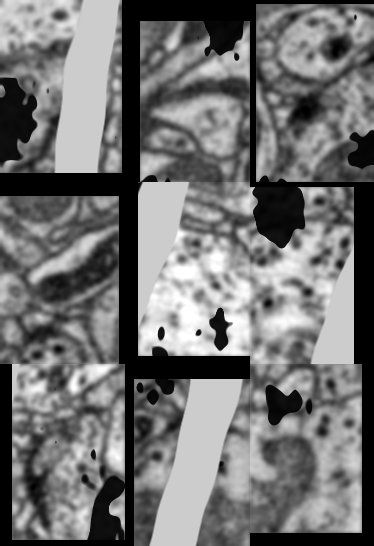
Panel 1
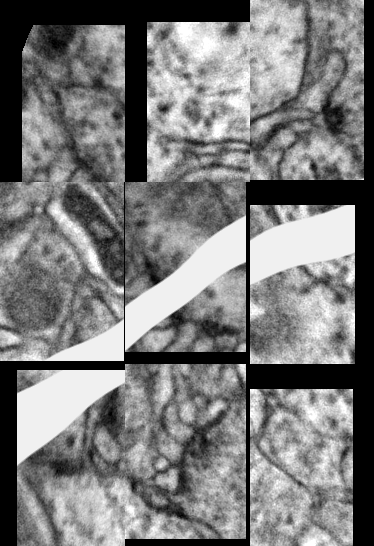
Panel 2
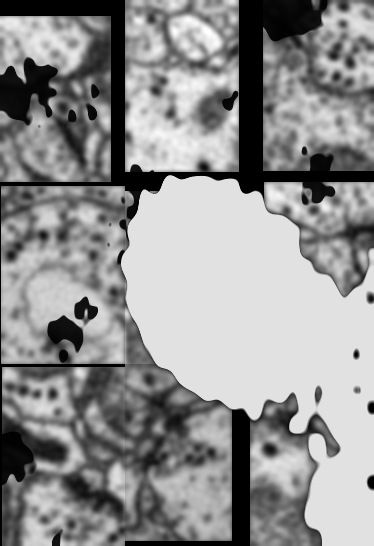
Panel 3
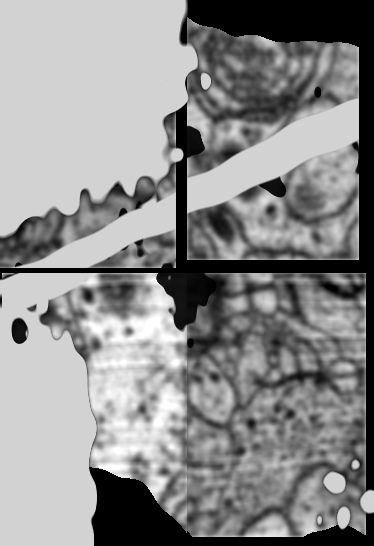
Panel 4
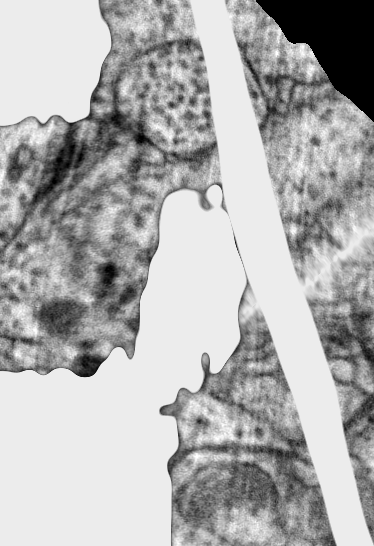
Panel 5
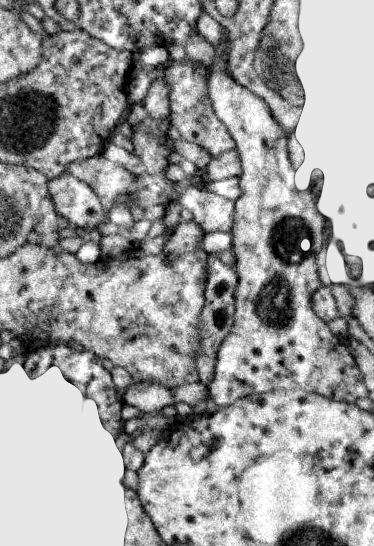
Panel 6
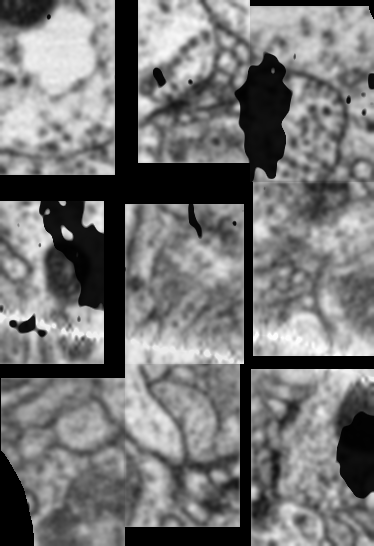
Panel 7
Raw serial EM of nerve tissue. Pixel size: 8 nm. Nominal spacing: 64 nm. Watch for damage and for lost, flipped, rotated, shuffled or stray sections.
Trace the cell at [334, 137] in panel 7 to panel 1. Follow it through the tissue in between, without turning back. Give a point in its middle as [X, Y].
[320, 47]

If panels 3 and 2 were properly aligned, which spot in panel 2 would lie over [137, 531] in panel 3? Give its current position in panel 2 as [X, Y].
[334, 50]

